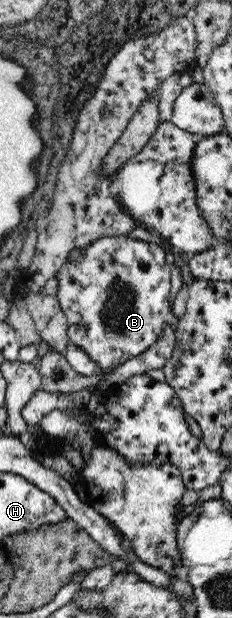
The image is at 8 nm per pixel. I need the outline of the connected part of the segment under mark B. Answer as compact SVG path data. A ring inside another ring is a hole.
M127 235L101 237L85 247L80 262L66 261L55 278L59 280L56 297L68 318L70 341L95 361L99 369L109 372L145 352L159 340L169 322L171 265L167 263L165 244L134 240Z

